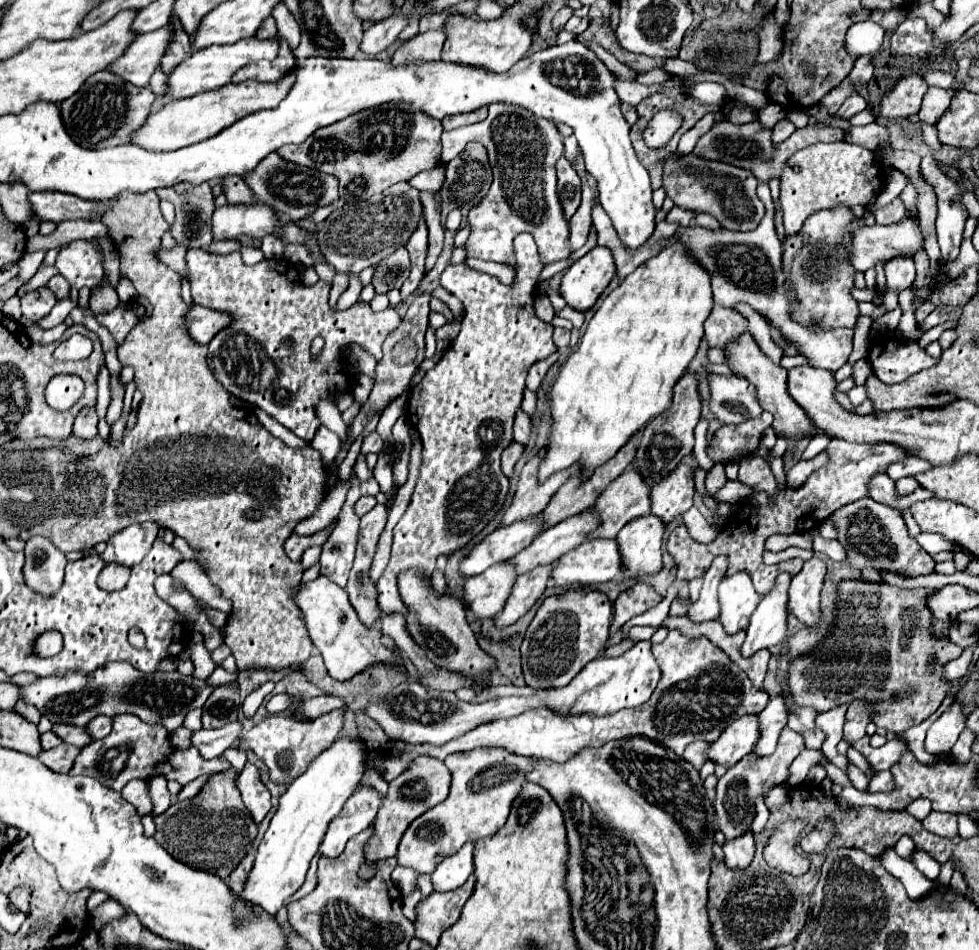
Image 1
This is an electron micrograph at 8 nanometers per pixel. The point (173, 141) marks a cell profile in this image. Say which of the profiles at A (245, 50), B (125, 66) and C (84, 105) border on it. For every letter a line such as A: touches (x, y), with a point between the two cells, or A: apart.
A: touches (195, 95)
B: apart
C: touches (140, 125)

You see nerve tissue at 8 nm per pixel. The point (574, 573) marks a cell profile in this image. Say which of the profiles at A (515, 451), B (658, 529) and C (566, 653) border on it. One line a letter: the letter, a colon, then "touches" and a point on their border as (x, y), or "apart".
A: apart
B: touches (618, 558)
C: touches (573, 588)

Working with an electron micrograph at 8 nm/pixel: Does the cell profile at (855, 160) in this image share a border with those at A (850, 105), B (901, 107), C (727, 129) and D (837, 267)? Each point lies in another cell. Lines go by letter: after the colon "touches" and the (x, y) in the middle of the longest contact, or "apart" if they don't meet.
A: apart
B: apart
C: touches (805, 147)
D: touches (817, 212)

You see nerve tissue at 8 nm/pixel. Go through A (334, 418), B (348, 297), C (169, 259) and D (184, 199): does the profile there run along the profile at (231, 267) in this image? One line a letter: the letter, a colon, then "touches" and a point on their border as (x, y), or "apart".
A: touches (315, 407)
B: touches (345, 309)
C: touches (187, 266)
D: touches (197, 248)

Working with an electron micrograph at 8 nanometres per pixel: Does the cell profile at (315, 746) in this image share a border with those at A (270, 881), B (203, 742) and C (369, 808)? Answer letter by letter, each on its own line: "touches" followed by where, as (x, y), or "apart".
A: touches (309, 764)
B: touches (237, 738)
C: apart

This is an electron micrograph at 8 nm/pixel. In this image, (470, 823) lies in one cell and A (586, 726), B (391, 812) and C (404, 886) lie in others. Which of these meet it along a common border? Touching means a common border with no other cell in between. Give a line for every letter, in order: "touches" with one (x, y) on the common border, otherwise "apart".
A: touches (492, 747)
B: touches (430, 809)
C: touches (408, 867)

